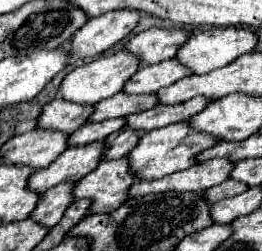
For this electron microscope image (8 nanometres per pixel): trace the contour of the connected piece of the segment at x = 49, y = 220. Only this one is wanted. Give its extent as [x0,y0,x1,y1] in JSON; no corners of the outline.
[31,183,73,227]

